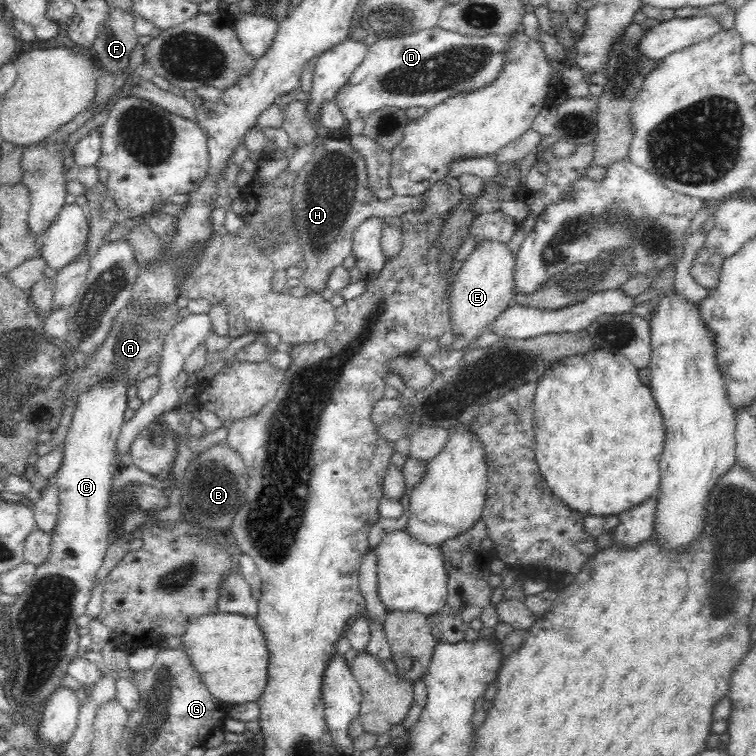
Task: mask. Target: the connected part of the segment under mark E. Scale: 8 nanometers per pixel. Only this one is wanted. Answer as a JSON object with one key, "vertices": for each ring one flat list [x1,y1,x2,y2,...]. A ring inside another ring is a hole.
{"vertices":[[482,240,466,257,454,276,451,288,451,331,457,338,452,341,450,350,460,351,468,342,486,332,486,326,504,308,514,305,516,252,508,247,508,242]]}

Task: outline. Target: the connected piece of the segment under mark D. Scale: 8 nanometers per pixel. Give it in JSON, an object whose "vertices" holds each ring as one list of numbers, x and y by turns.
{"vertices":[[438,25,429,29,412,32,407,35,378,39,375,43,369,46,368,54,366,54,364,60,360,63,360,66,358,66,358,69,350,76,348,82,346,82,344,86,336,92,334,101,339,107,339,110,342,112,344,119,349,122,356,119,364,119,369,113,383,107,398,107,400,109,404,109,404,111,411,107,424,107,427,110,432,109,434,106,440,105,440,102,451,98,453,95,473,92,474,90,480,89,481,87,492,83,493,79,496,79,497,75,500,74,501,67,503,66,502,62,504,62,504,50,508,50,508,40,510,40,508,35,489,34,488,36,464,36,462,34,452,32,451,30,444,30]]}

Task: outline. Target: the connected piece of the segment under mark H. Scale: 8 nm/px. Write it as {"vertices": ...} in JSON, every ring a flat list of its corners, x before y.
{"vertices":[[318,138,322,146,298,172,292,197,293,228,303,250,305,267,297,284,304,284,306,290,322,293,327,288,326,280,334,266,340,266,344,258,351,254,353,234,360,224,369,218,398,218,404,212,424,207,422,197,416,195,406,200,383,202,372,192,364,157,358,153,347,139,333,140]]}

